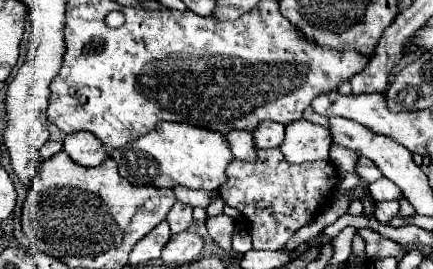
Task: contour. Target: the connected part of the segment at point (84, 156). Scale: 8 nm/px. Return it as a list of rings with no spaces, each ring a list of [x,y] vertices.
[[[85,131],[71,133],[65,137],[63,147],[65,147],[65,153],[83,167],[95,167],[95,165],[101,165],[105,159],[109,159],[109,153],[101,145],[101,141],[93,137],[93,133],[85,133]]]

